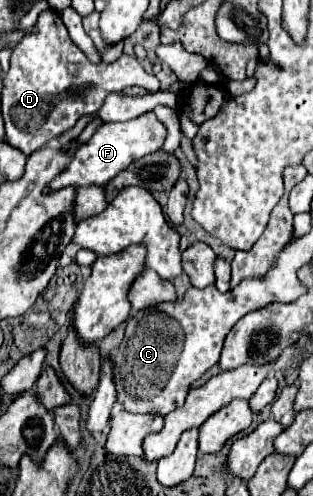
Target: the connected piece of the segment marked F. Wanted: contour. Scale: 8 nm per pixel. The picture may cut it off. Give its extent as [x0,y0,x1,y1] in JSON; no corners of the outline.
[50,113,166,189]

